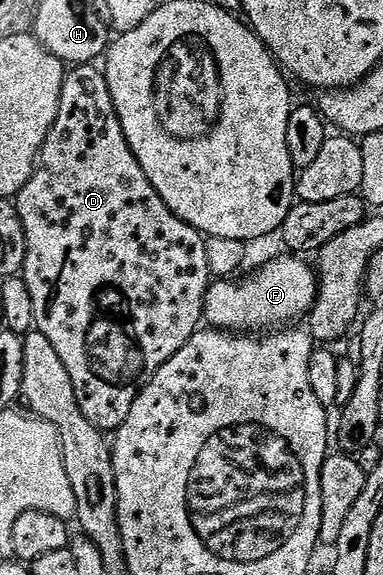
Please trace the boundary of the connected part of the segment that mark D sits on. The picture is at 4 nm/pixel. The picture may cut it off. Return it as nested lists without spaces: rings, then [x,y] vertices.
[[[78,64],[67,73],[64,88],[60,92],[60,108],[56,112],[56,124],[48,132],[38,154],[38,165],[34,167],[34,175],[24,184],[18,193],[16,205],[20,212],[20,220],[24,224],[26,237],[26,259],[20,277],[28,284],[28,292],[32,292],[32,308],[34,309],[34,325],[56,348],[60,360],[64,360],[64,368],[68,368],[68,377],[72,379],[72,388],[76,388],[76,400],[80,404],[80,412],[92,420],[97,430],[117,432],[128,420],[128,412],[132,412],[132,404],[142,391],[148,379],[188,340],[197,334],[204,322],[206,293],[212,285],[208,255],[205,251],[207,239],[196,228],[192,228],[184,220],[180,220],[164,204],[164,200],[152,188],[148,176],[140,168],[128,140],[124,136],[124,128],[118,119],[116,108],[112,104],[112,92],[108,88],[105,73],[94,64]]]

